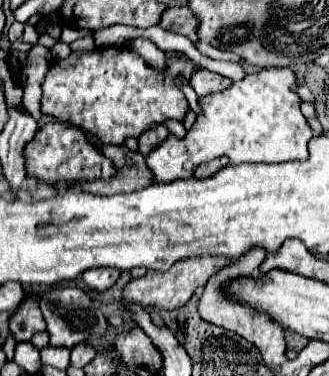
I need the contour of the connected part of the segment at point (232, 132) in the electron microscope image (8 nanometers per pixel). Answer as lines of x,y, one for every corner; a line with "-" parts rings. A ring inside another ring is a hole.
269,68
245,76
231,88
201,98
203,114
183,140
169,136
147,156
147,166
157,184
177,178
191,178
195,168
219,156
229,156
233,164
241,162
289,162
309,156
307,142
311,128
299,110
299,96
291,90
295,74
289,68

